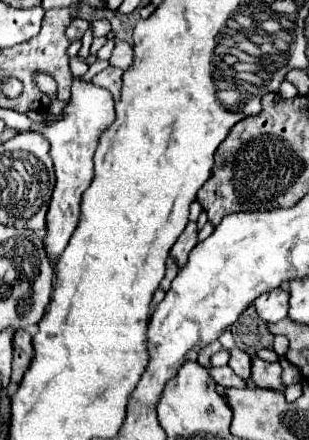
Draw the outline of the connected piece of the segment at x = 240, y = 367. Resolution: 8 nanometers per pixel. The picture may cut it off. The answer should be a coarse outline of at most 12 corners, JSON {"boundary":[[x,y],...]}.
{"boundary":[[230,349],[230,363],[236,375],[250,379],[250,355]]}

